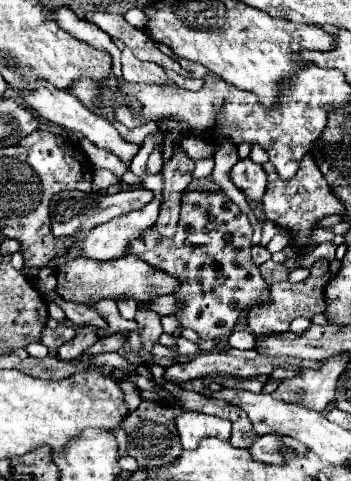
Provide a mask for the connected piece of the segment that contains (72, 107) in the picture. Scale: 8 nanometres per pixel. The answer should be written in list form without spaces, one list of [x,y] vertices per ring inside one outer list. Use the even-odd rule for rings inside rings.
[[[36,81],[34,89],[22,89],[22,91],[20,91],[20,97],[22,97],[24,103],[26,103],[30,109],[34,109],[42,119],[46,119],[46,121],[50,121],[50,123],[56,123],[56,125],[60,125],[60,127],[64,127],[64,129],[72,129],[74,133],[90,139],[94,145],[112,151],[114,155],[118,155],[118,157],[120,157],[122,161],[126,161],[126,163],[130,163],[132,157],[140,151],[138,145],[124,141],[124,139],[118,135],[118,131],[116,131],[106,119],[102,119],[100,115],[96,115],[96,113],[92,113],[88,107],[84,107],[74,95],[70,95],[70,93],[66,93],[66,91],[62,91],[62,89],[56,89],[56,87],[52,87],[52,85],[48,85],[48,81]]]

